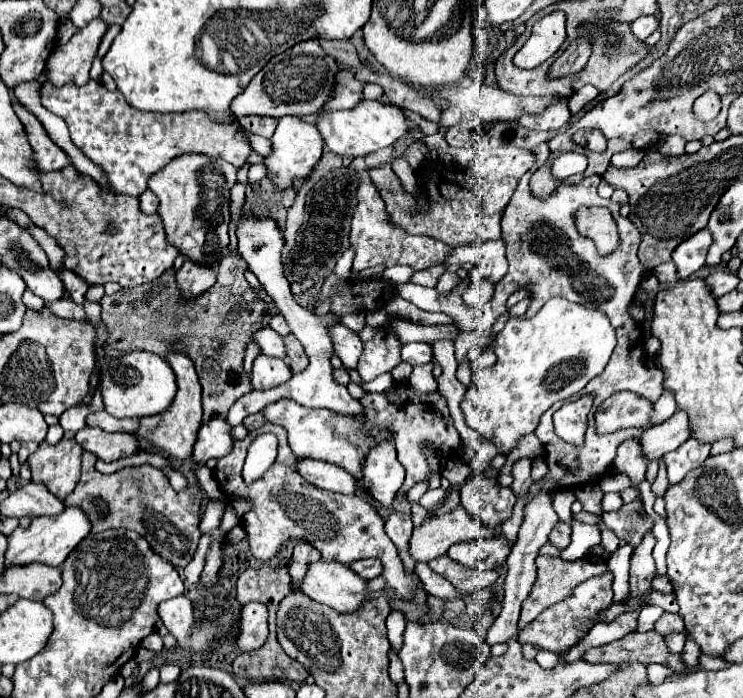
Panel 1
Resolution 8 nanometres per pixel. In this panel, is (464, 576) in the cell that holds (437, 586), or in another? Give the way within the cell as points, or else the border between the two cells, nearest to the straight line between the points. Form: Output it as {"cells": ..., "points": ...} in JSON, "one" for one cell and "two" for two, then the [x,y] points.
{"cells":"two","points":[[429,564],[429,567],[435,573],[442,575],[454,588],[457,588],[460,592],[470,594]]}

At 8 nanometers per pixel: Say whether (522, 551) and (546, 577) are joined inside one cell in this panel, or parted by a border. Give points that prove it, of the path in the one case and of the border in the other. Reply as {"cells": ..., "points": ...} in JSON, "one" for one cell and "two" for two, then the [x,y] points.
{"cells":"two","points":[[520,630],[518,622],[522,604],[524,604],[525,599],[529,596],[537,580],[536,558],[539,554]]}

